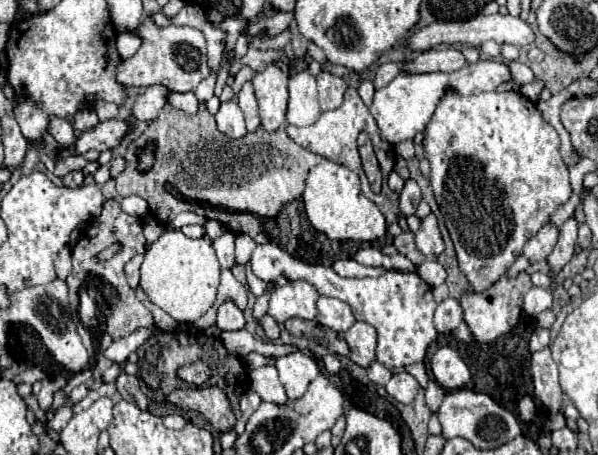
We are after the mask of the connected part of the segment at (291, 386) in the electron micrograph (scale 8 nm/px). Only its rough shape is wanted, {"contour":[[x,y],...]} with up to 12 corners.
{"contour":[[300,352],[278,358],[280,382],[290,400],[302,398],[322,374]]}

